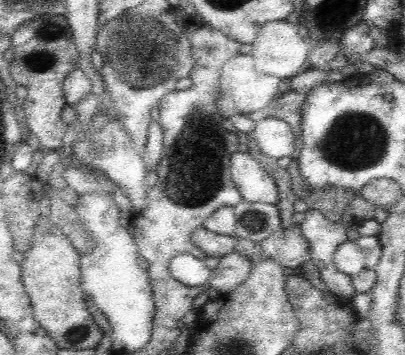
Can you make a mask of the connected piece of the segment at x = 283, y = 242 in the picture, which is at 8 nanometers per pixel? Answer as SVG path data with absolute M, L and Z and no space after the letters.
M298 224L294 228L281 228L259 244L265 258L275 260L285 271L302 267L306 260L311 260L310 246Z

